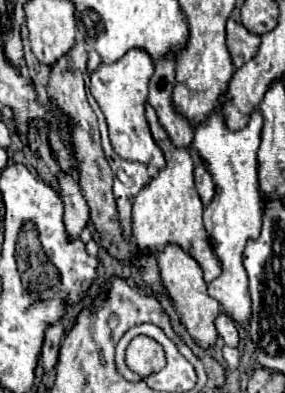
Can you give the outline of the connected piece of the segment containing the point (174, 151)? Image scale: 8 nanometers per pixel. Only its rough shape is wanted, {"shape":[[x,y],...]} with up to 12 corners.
{"shape":[[150,104],[146,118],[166,166],[134,200],[142,252],[178,244],[204,270],[222,266],[206,240],[204,206],[188,148],[168,138]]}

